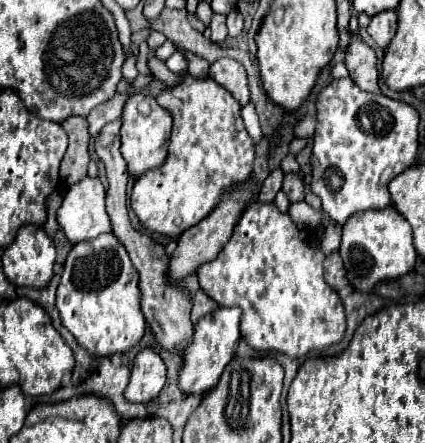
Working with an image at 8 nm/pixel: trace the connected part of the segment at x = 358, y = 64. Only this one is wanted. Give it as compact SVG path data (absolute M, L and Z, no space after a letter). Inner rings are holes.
M350 32L350 44L346 48L346 66L350 70L352 80L366 92L380 92L378 88L378 68L376 68L376 54L374 50L358 36Z

